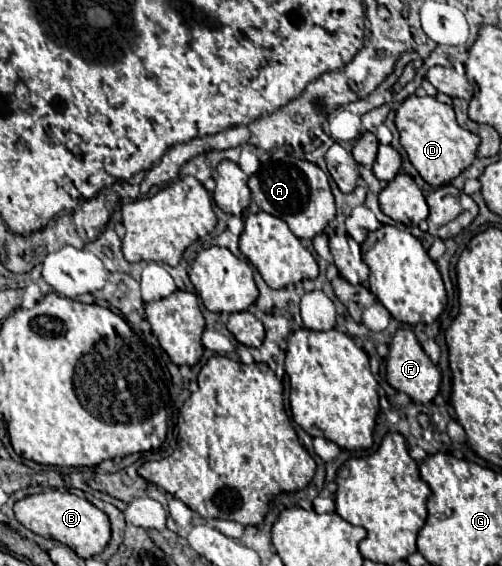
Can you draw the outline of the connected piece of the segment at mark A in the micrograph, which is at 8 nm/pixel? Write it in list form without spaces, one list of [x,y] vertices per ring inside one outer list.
[[[285,158],[275,168],[269,168],[269,162],[265,162],[249,178],[249,188],[259,208],[285,220],[297,238],[313,238],[321,234],[323,228],[335,218],[335,200],[329,188],[329,180],[325,172],[311,162]]]

